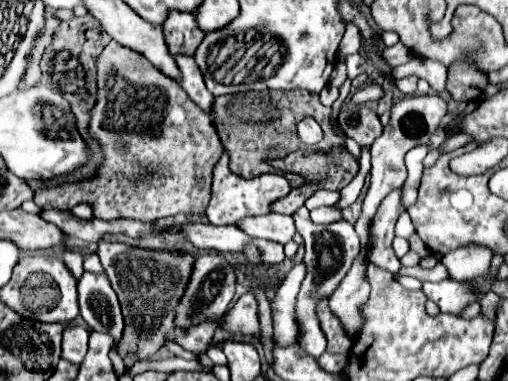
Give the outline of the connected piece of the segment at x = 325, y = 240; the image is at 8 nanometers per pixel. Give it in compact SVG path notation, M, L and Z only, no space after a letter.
M300 207L292 217L296 221L296 229L304 237L304 247L306 247L306 253L302 259L306 265L306 275L300 283L300 291L296 297L296 321L300 329L300 337L296 345L306 355L318 359L326 351L326 337L324 337L324 331L320 329L316 307L322 297L332 297L332 293L338 289L340 281L344 279L344 275L348 273L348 269L352 267L354 259L360 253L360 239L348 221L336 221L336 223L326 223L326 225L312 223L306 207Z

